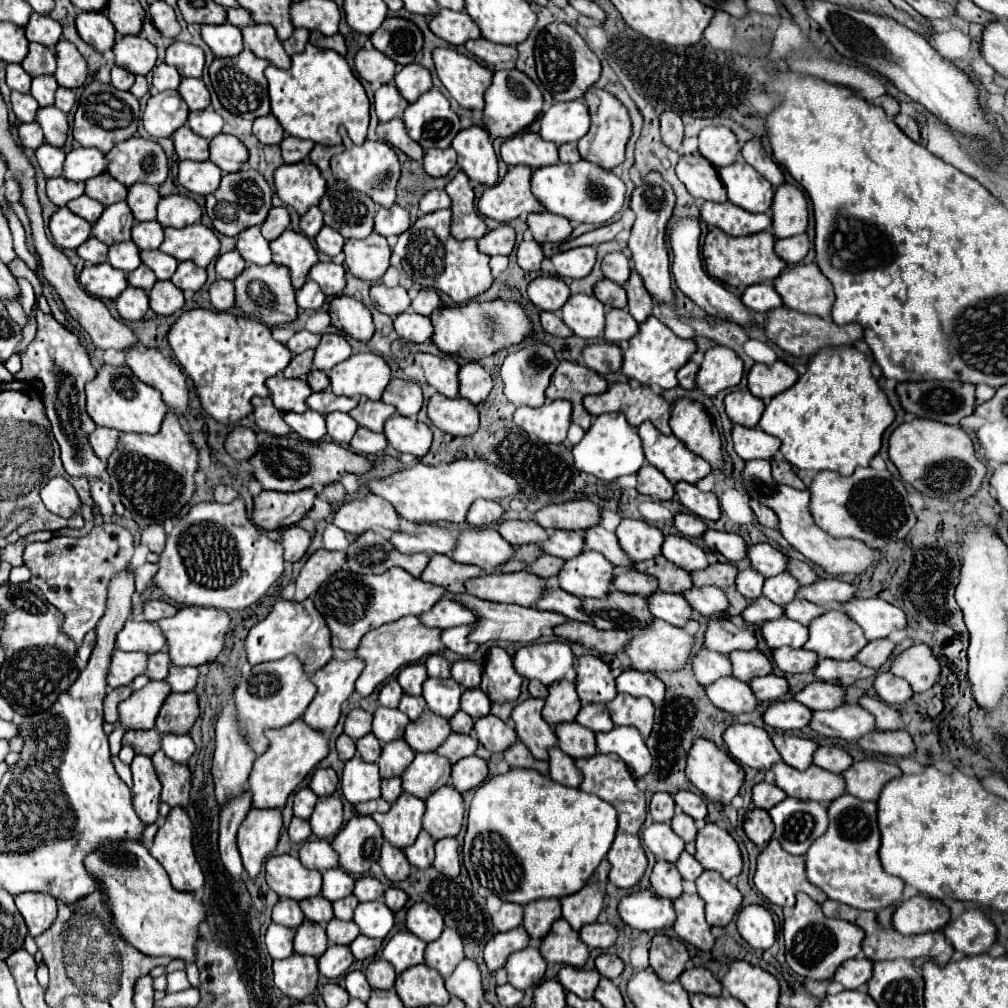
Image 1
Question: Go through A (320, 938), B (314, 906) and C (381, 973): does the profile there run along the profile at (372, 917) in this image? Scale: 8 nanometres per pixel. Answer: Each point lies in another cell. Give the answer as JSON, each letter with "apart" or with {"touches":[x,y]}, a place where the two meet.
{"A":"apart","B":"apart","C":"apart"}

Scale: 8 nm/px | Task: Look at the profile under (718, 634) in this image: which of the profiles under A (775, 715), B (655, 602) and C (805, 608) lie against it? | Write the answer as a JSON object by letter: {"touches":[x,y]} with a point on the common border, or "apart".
{"A":"apart","B":"apart","C":"apart"}

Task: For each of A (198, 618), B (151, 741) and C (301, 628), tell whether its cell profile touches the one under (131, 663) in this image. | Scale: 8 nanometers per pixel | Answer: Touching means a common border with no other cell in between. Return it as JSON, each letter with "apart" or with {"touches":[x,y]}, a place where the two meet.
{"A":"apart","B":"apart","C":"apart"}

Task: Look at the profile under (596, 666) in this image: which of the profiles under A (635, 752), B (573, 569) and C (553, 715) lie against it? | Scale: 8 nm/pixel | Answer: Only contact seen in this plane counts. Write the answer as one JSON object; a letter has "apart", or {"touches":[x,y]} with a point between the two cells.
{"A":"apart","B":"apart","C":{"touches":[577,693]}}

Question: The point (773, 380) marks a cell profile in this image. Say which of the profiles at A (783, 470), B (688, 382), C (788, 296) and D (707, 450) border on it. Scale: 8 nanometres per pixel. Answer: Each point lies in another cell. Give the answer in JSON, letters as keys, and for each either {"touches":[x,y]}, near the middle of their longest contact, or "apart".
{"A":"apart","B":"apart","C":"apart","D":"apart"}

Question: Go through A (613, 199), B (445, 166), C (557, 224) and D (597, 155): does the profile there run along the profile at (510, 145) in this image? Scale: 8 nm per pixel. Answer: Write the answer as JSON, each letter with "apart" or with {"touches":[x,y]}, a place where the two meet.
{"A":{"touches":[544,165]},"B":"apart","C":"apart","D":"apart"}

